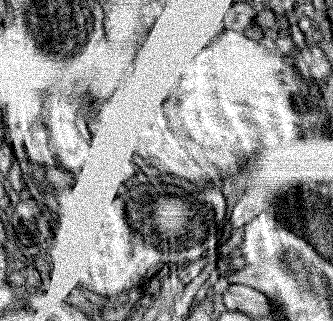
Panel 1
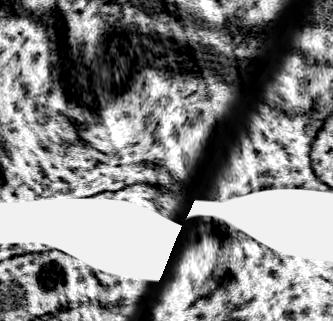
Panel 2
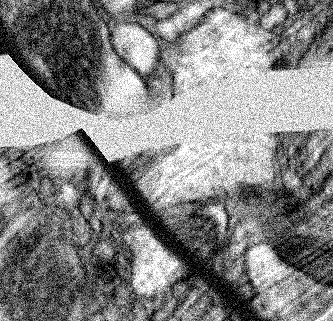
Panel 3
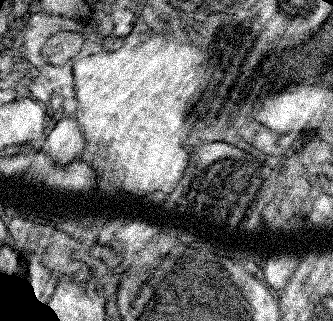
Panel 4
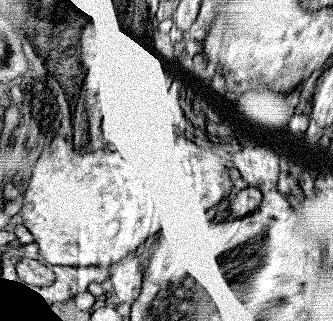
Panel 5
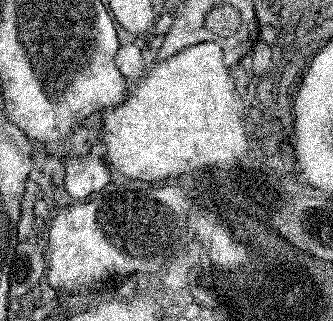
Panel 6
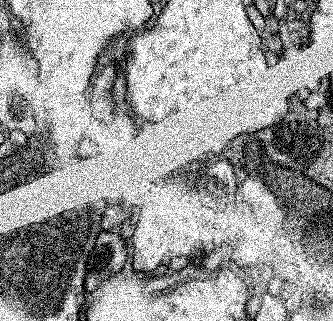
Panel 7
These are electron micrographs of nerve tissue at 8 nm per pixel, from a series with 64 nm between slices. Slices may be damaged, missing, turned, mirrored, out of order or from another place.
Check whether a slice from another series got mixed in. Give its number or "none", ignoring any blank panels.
2

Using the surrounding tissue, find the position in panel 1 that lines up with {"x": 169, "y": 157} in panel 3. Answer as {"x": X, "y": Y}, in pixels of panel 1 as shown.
{"x": 105, "y": 103}

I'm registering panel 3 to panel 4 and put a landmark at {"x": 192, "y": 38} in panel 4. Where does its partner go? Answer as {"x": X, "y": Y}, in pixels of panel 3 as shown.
{"x": 275, "y": 160}

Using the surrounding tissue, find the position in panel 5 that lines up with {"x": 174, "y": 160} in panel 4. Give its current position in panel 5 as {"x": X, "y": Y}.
{"x": 180, "y": 145}

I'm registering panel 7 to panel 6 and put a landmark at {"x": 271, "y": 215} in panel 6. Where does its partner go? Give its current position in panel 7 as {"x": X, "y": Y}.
{"x": 313, "y": 165}

